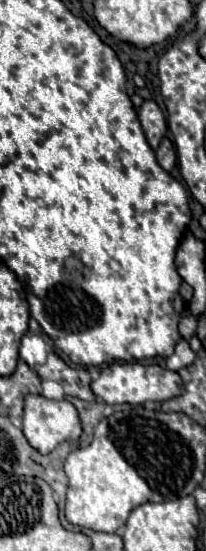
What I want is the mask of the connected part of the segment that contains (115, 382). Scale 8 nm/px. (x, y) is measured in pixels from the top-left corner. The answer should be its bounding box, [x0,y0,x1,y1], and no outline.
[91,362,183,404]

